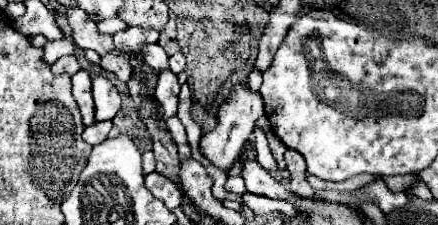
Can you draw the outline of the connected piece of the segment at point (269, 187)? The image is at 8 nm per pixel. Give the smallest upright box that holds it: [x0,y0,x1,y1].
[241,160,295,200]

